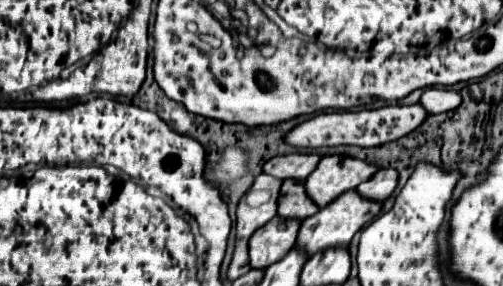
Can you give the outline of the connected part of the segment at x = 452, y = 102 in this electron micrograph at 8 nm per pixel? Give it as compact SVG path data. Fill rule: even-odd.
M426 89L420 103L436 115L454 111L462 103L462 95L458 91L448 91L448 89Z

